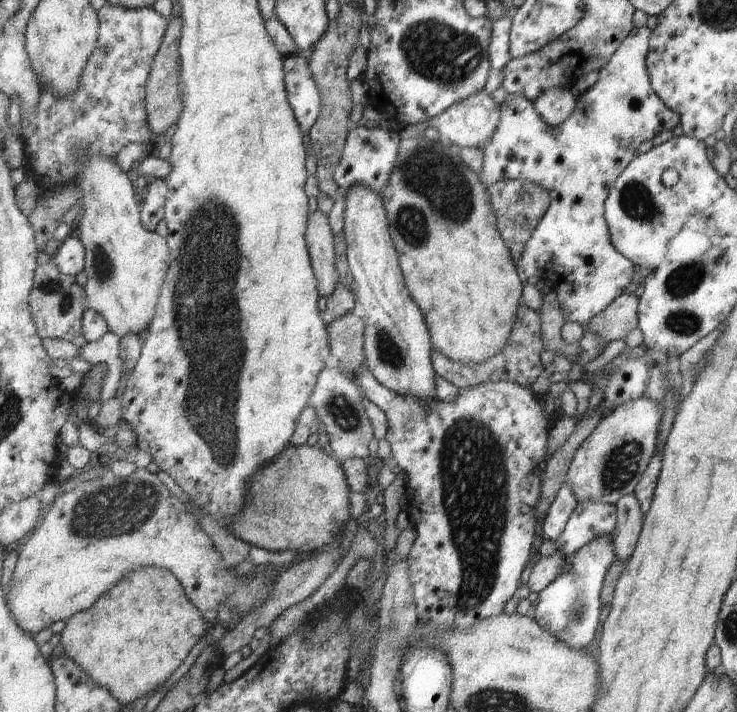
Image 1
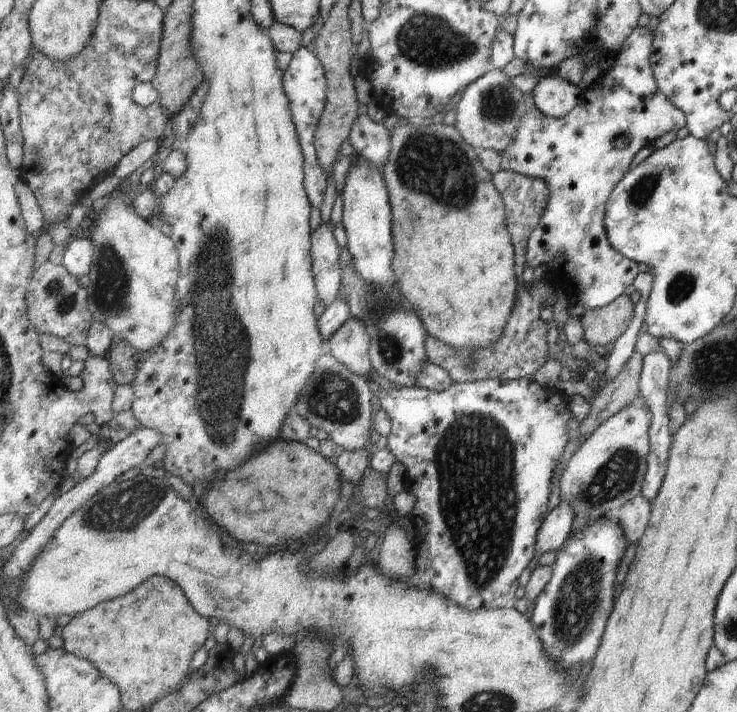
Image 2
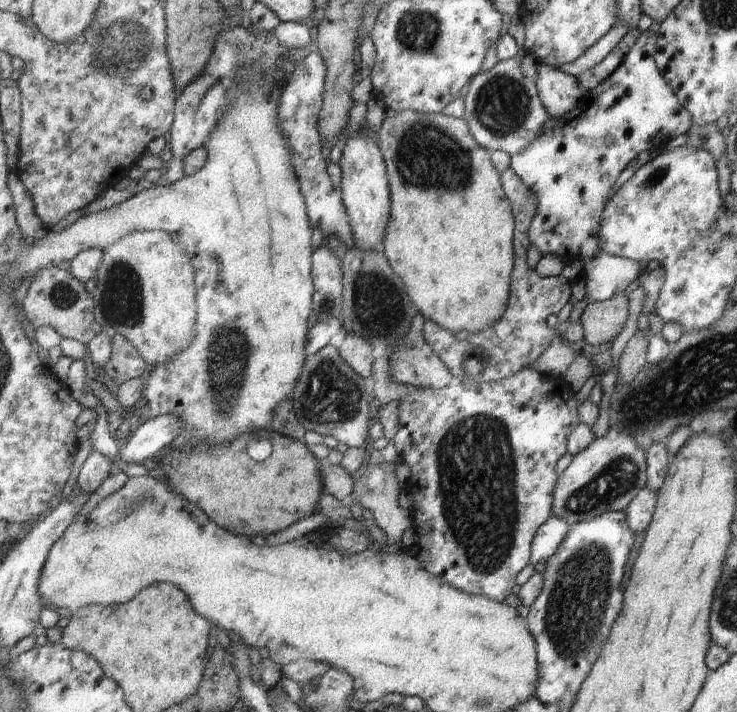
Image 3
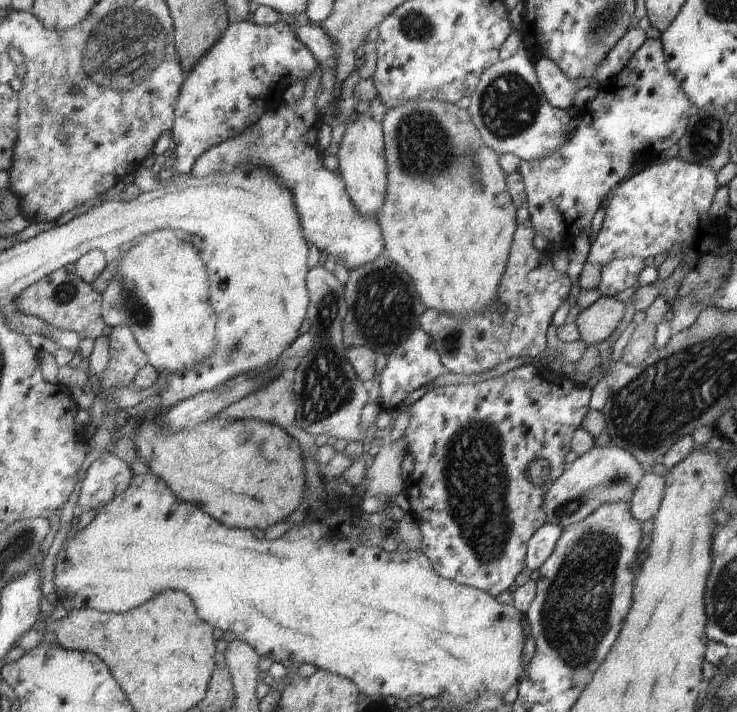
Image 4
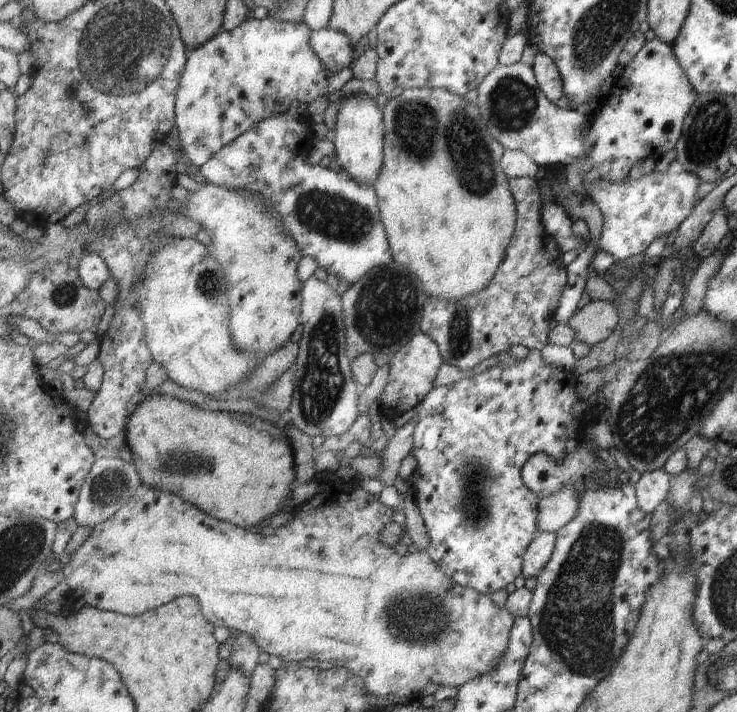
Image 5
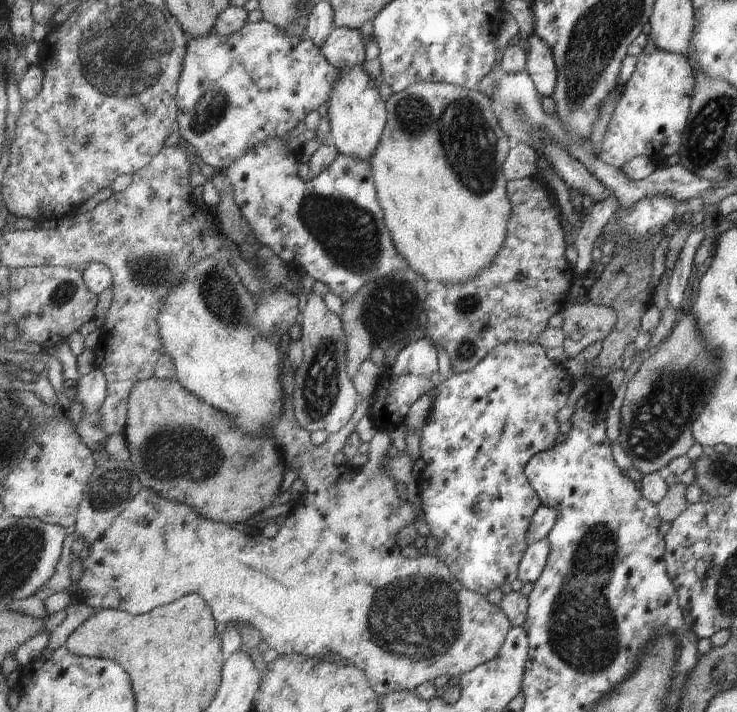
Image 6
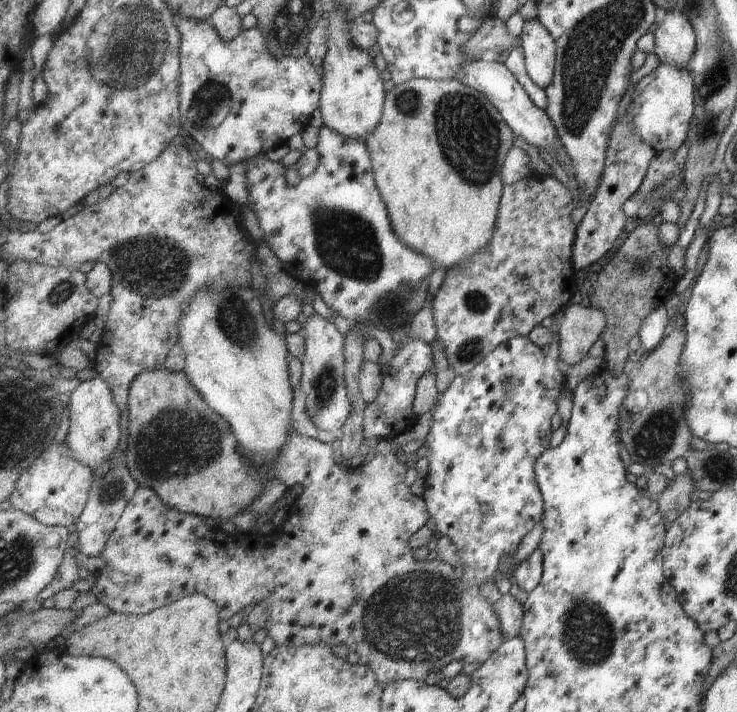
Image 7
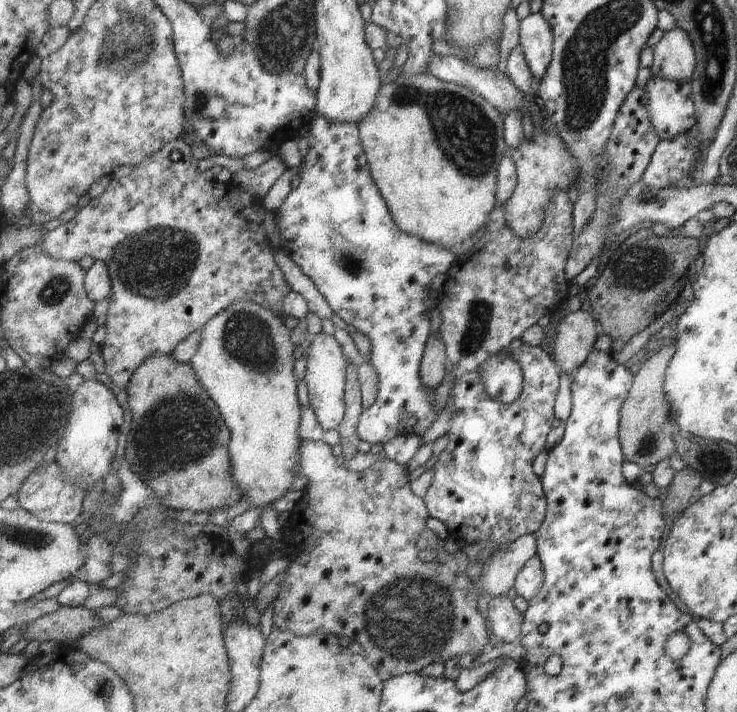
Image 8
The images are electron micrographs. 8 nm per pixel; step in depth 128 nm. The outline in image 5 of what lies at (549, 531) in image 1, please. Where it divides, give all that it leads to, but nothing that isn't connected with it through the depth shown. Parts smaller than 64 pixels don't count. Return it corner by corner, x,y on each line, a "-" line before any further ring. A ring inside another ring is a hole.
537,532
524,556
522,575
524,578
538,578
556,549
557,533

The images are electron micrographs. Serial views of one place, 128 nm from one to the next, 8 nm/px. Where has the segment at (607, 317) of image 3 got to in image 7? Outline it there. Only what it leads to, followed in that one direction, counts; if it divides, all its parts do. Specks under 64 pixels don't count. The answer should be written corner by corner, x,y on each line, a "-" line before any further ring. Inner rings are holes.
567,304
558,329
558,359
565,365
577,364
604,332
606,313
596,307

